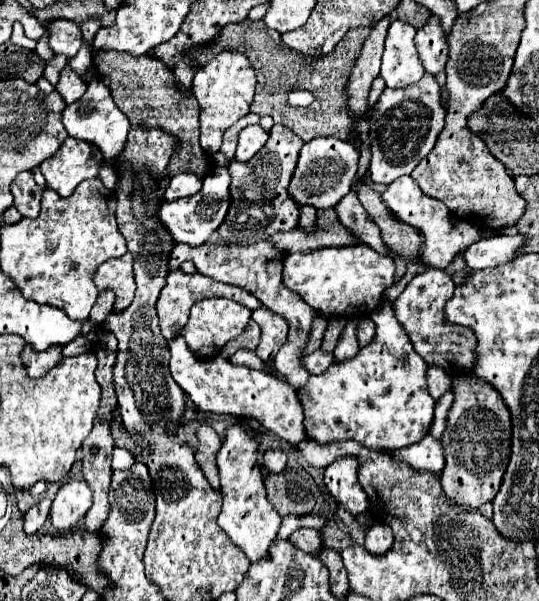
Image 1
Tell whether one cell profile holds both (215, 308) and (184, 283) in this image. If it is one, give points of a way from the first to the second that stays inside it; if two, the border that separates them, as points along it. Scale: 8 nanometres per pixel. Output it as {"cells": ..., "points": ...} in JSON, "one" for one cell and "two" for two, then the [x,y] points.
{"cells":"two","points":[[181,332],[187,324],[191,307],[196,302],[206,298],[229,298],[231,301],[240,303],[252,312]]}

